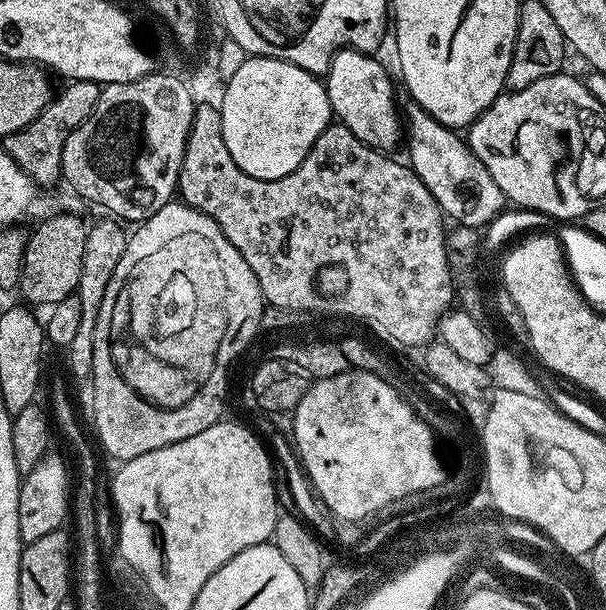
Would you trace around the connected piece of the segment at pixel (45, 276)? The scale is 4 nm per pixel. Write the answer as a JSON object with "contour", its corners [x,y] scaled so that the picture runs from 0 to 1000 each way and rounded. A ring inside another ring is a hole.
{"contour":[[[91,349],[71,357],[54,380],[48,380],[36,436],[33,479],[45,498],[76,497],[87,500],[106,493],[106,487],[124,482],[132,461],[132,434],[139,434],[139,395],[145,377],[129,352]]]}

